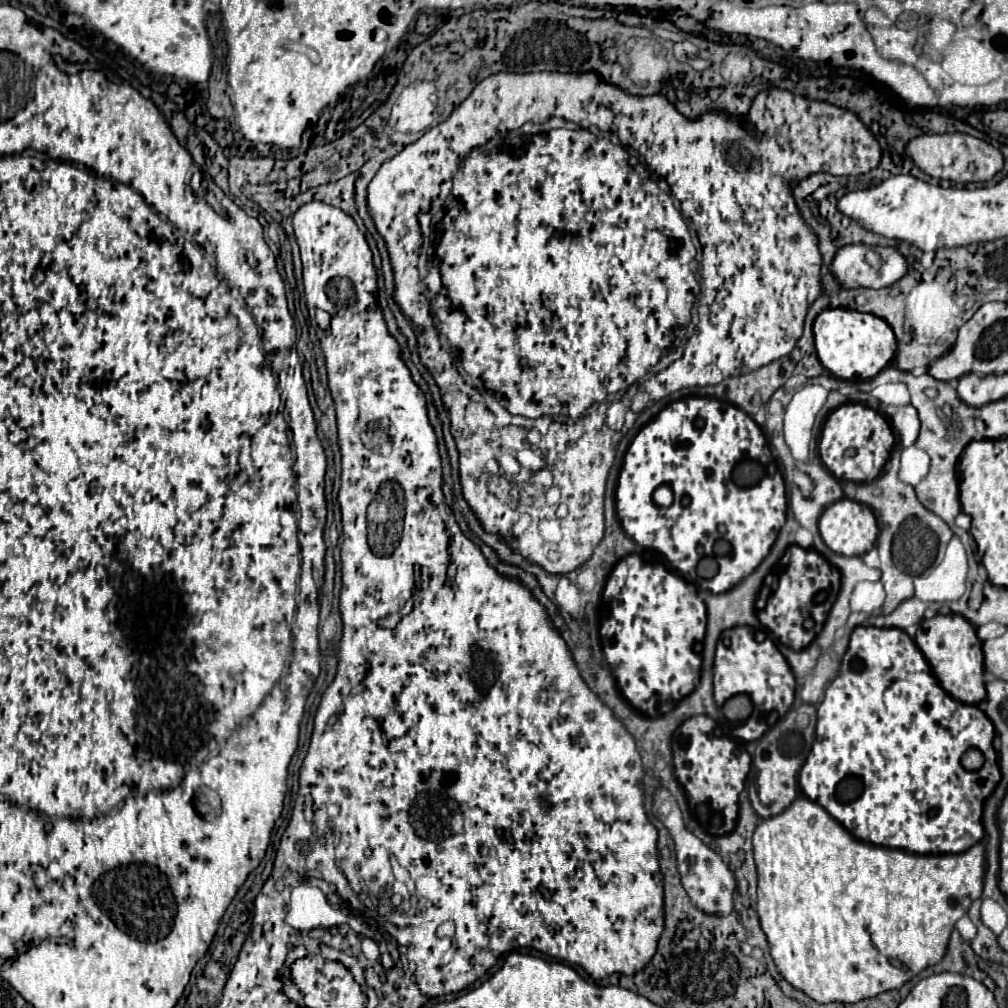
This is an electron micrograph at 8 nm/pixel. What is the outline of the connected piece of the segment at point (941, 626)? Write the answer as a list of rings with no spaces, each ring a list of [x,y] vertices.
[[[938,614],[934,618],[922,620],[914,636],[924,658],[932,666],[940,686],[956,700],[964,704],[980,704],[986,698],[984,688],[984,664],[982,664],[982,644],[976,636],[976,628],[958,614]]]

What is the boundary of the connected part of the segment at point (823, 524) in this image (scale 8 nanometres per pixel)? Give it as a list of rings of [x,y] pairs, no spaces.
[[[842,498],[842,500],[830,504],[822,512],[818,524],[820,524],[820,536],[822,536],[824,544],[832,552],[842,554],[842,556],[862,556],[862,554],[866,554],[874,546],[876,536],[878,536],[878,524],[876,524],[872,510],[866,504],[860,504],[860,502],[854,502],[854,500],[848,500],[848,498]]]

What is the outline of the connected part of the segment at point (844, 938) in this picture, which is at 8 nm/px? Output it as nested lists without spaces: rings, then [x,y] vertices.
[[[796,798],[778,816],[762,820],[752,844],[758,870],[756,914],[768,938],[770,956],[786,982],[820,1004],[874,998],[900,988],[924,968],[940,962],[956,920],[982,896],[982,844],[946,856],[916,856],[872,846],[856,840],[820,804],[808,798]]]

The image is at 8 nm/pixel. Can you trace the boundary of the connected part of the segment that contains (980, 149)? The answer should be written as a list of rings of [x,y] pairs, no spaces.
[[[960,132],[918,136],[906,144],[906,152],[922,172],[930,174],[932,178],[954,180],[954,182],[986,182],[992,180],[1004,166],[1004,158],[998,148]]]

